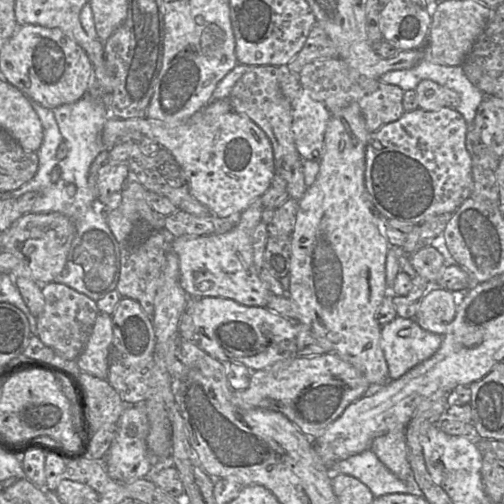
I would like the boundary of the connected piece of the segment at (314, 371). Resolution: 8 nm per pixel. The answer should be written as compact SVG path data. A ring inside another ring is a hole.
M333 353L298 356L252 371L248 388L233 391L232 403L242 409L265 408L285 415L309 438L317 438L345 409L369 394L372 386L353 365Z

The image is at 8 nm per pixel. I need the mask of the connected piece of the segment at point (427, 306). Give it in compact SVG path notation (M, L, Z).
M431 286L424 295L415 320L431 333L444 336L455 318L459 297L439 286Z

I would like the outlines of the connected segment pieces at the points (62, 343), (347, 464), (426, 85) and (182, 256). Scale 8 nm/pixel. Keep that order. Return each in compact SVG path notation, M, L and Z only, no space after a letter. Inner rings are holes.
M58 282L41 285L44 296L44 309L35 317L37 321L37 337L47 346L54 349L61 357L77 360L93 330L96 317L100 312L96 301L85 294Z
M371 449L336 462L330 471L332 474L346 474L359 479L375 497L392 493L417 493L413 482L399 479Z
M424 79L415 89L418 108L425 111L436 111L443 107L456 108L459 104L459 95L438 83Z
M259 197L240 214L239 222L227 232L169 237L169 249L174 251L179 259L180 284L188 296L223 297L244 306L267 306L272 293L257 274L252 248L252 234L261 221L263 209Z

